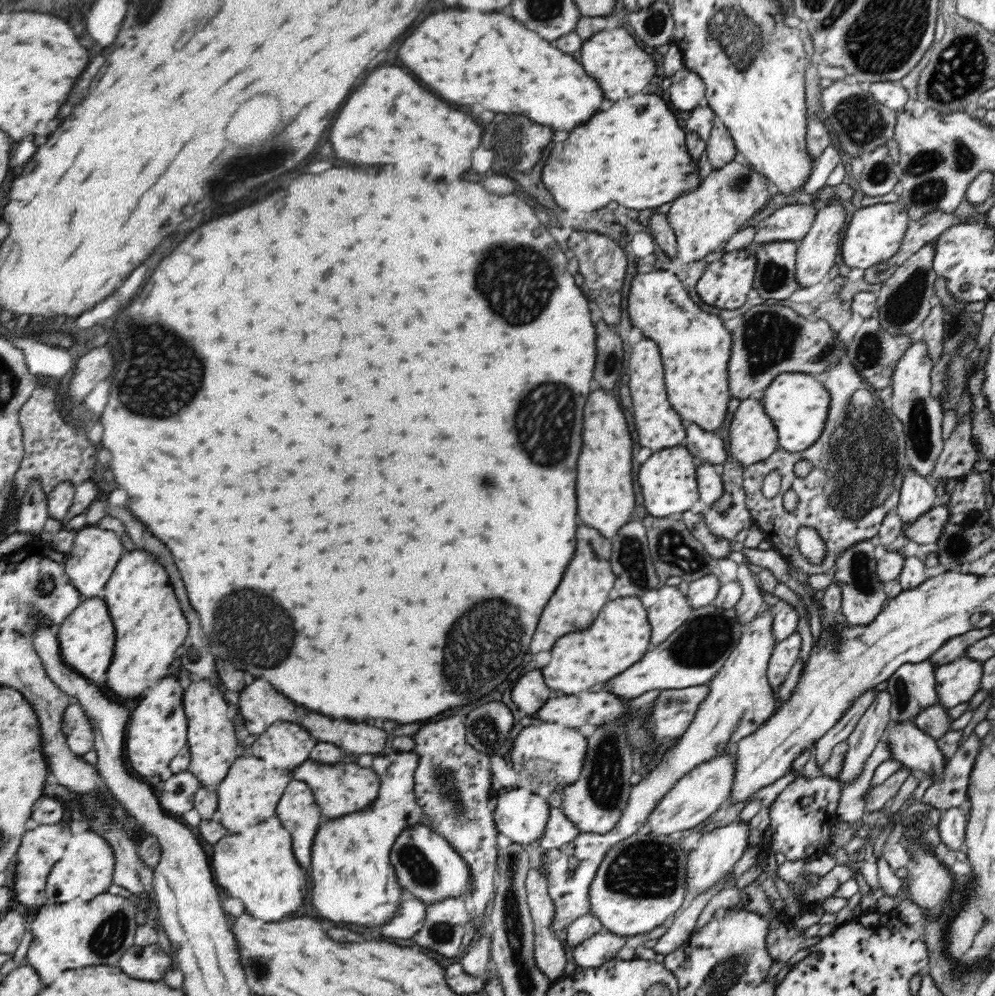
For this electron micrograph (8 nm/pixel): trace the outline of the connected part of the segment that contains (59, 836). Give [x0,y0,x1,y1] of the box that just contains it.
[14,819,70,918]

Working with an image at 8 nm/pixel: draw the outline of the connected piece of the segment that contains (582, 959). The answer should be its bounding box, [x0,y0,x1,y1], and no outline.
[573,930,627,968]

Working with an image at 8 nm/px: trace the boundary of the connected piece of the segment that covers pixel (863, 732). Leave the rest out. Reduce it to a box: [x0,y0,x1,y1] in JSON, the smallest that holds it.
[836,689,891,786]

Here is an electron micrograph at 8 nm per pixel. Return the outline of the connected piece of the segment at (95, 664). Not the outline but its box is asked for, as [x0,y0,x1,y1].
[58,597,116,684]

